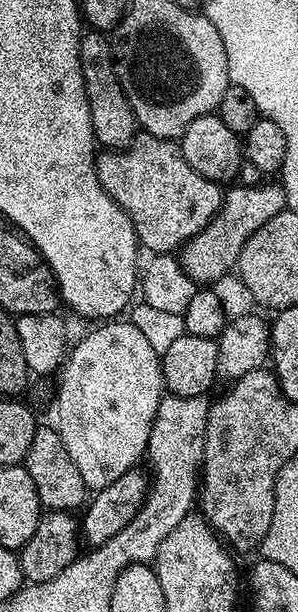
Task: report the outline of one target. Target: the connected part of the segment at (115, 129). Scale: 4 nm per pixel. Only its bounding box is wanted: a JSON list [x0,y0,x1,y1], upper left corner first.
[80,30,138,152]

